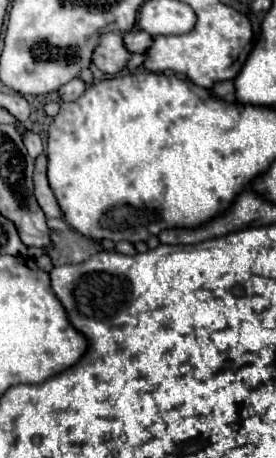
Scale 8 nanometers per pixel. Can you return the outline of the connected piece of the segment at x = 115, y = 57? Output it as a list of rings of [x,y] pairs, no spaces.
[[[114,32],[102,34],[96,50],[92,52],[94,66],[104,74],[118,74],[120,70],[124,70],[128,58],[130,58],[130,52],[122,44],[122,38]]]

